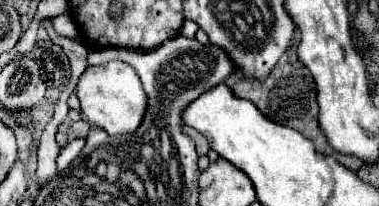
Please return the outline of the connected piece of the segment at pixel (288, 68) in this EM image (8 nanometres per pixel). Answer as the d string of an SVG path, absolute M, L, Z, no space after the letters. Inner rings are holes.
M300 62L298 64L278 64L276 70L272 70L270 78L266 78L264 82L238 80L238 82L234 82L232 92L238 98L250 100L272 122L288 126L288 128L294 128L300 134L304 134L308 140L314 142L318 152L334 156L340 164L348 166L350 170L358 170L362 166L362 162L356 162L356 158L352 158L352 156L342 156L342 154L332 152L328 142L326 142L326 138L324 138L324 134L320 134L320 128L318 128L318 106L316 106L316 86L314 86L312 76L308 74L306 66L302 66Z

